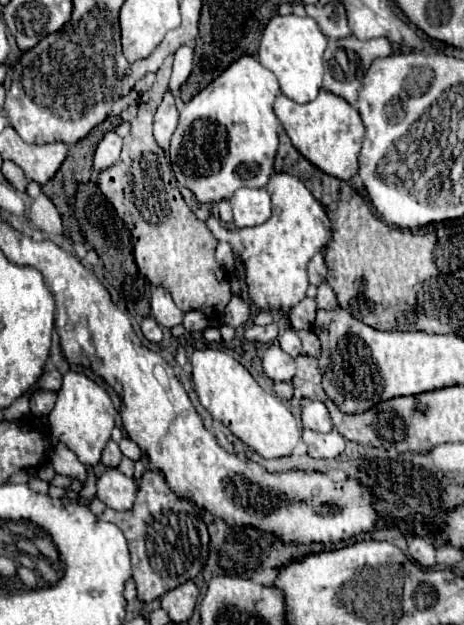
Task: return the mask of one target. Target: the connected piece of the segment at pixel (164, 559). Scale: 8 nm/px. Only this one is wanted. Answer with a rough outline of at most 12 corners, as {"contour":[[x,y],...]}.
{"contour":[[143,473],[129,511],[87,507],[117,523],[137,597],[151,603],[201,573],[207,527],[195,505]]}

